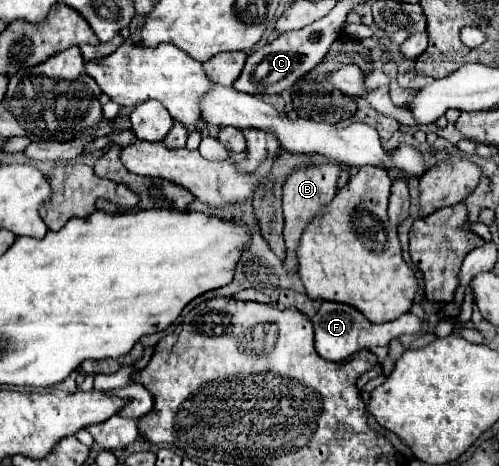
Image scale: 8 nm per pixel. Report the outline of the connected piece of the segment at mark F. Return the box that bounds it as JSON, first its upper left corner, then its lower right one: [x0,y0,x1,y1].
[311,300,421,362]

